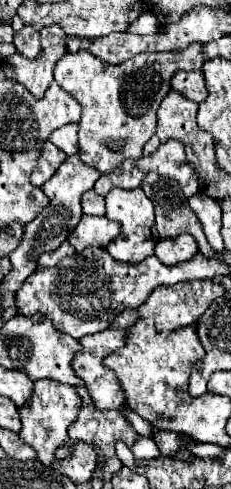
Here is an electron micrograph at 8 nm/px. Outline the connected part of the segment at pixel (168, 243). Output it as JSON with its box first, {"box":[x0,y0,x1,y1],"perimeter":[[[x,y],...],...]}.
{"box":[154,235,198,265],"perimeter":[[[178,235],[176,239],[164,239],[158,241],[154,255],[164,263],[164,265],[174,265],[180,261],[188,261],[198,253],[196,241],[192,235]]]}

